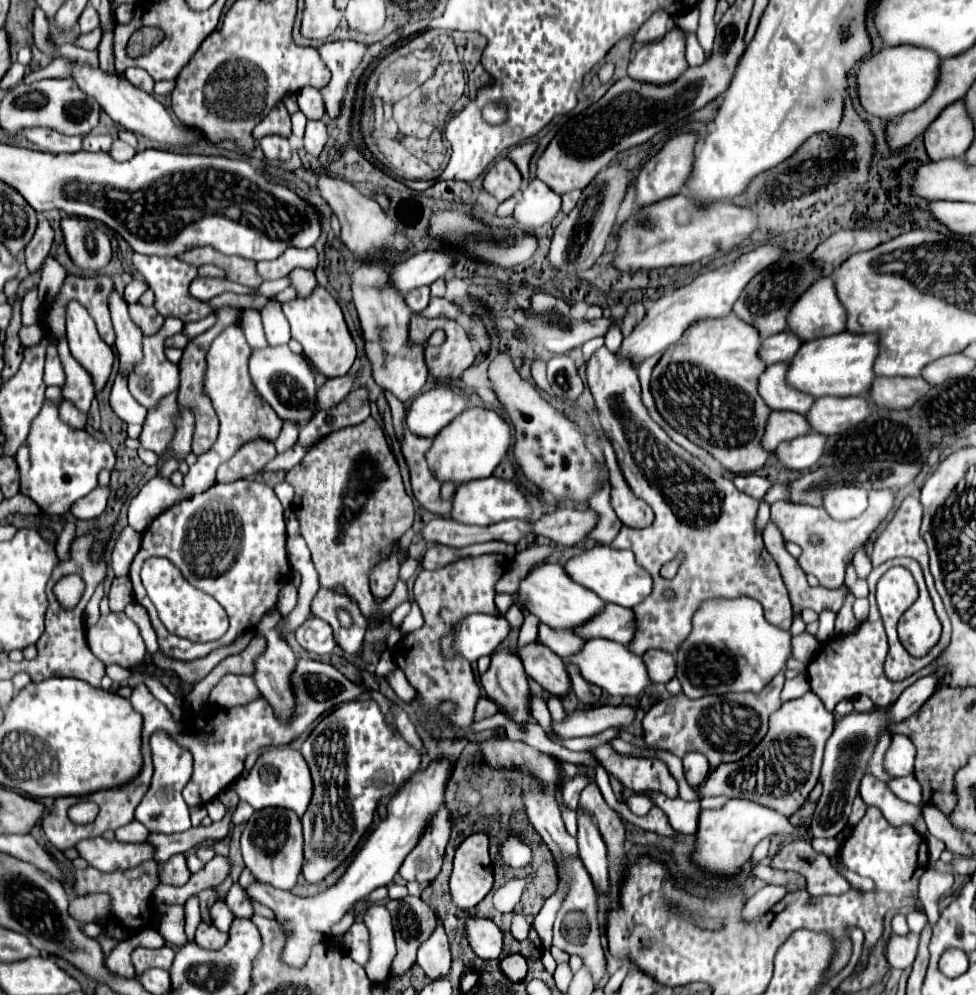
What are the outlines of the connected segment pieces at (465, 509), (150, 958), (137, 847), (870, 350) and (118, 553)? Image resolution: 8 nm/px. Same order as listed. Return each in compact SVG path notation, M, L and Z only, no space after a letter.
M488 476L488 478L480 478L480 480L472 480L472 482L464 482L456 488L454 496L452 496L452 510L450 510L450 518L462 524L476 524L476 526L490 526L502 520L510 520L510 518L520 518L520 520L528 520L530 516L530 506L524 498L524 494L506 480Z
M136 948L132 952L132 964L136 970L136 976L144 974L148 968L164 968L168 970L174 960L172 950L148 950L148 948Z
M98 838L82 840L76 850L82 858L88 860L90 866L98 868L100 872L114 872L114 870L128 870L136 868L146 860L154 860L154 846L152 844L122 844L122 842L108 842Z
M838 332L834 336L816 338L802 342L798 352L788 364L786 384L812 398L822 396L864 396L870 392L874 380L874 360L878 356L878 336L876 334L852 334Z
M130 526L124 528L120 538L116 540L114 552L112 552L112 568L116 576L126 576L130 570L130 564L140 550L140 532L134 532Z

